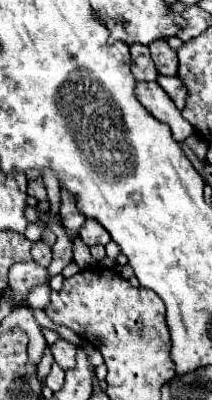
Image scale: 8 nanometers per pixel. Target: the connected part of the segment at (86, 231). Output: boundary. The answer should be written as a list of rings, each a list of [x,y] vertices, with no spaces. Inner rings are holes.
[[[86,220],[82,230],[80,230],[80,238],[86,246],[94,246],[94,244],[108,244],[110,242],[110,234],[106,234],[106,230],[102,226],[98,226],[98,222],[94,220]]]

